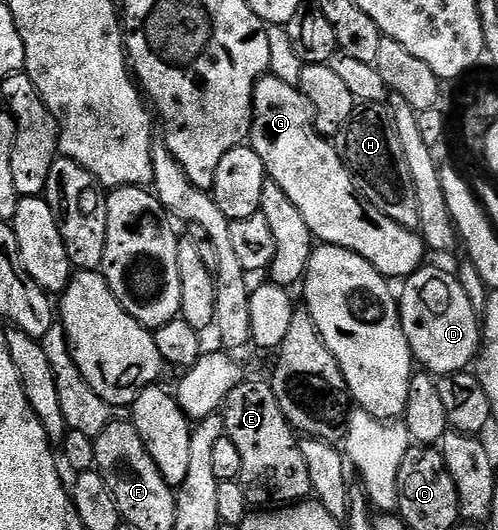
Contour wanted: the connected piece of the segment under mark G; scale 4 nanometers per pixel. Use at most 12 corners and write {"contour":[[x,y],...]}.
{"contour":[[267,76],[248,145],[319,243],[387,280],[422,269],[421,234],[364,201],[312,104]]}

